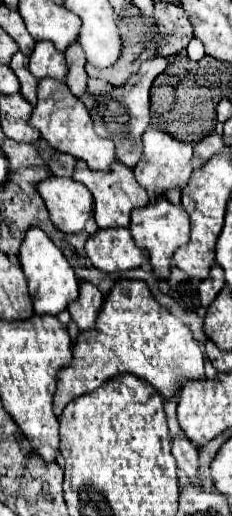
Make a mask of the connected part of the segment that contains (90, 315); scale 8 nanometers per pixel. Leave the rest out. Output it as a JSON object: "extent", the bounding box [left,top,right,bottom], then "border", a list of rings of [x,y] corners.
{"extent":[68,282,104,332],"border":[[[88,282],[80,284],[78,300],[68,304],[70,318],[76,322],[80,332],[86,332],[86,330],[94,328],[98,312],[102,308],[102,302],[104,302],[104,296],[94,284],[88,284]]]}

